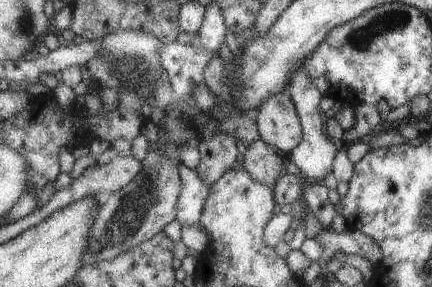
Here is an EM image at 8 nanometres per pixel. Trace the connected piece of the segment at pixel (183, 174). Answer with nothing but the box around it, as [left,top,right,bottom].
[173,160,209,227]

